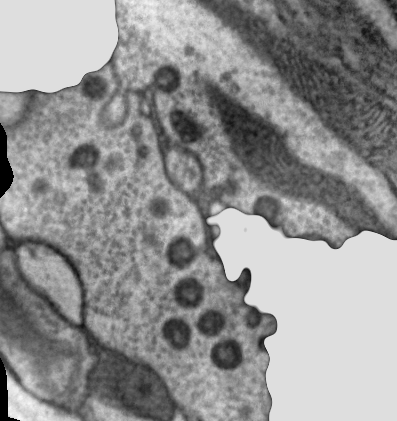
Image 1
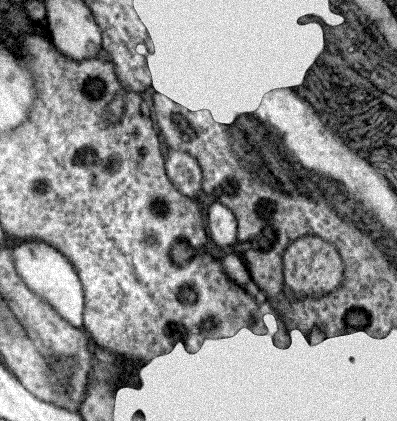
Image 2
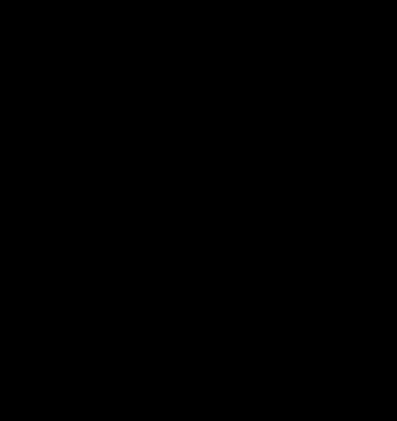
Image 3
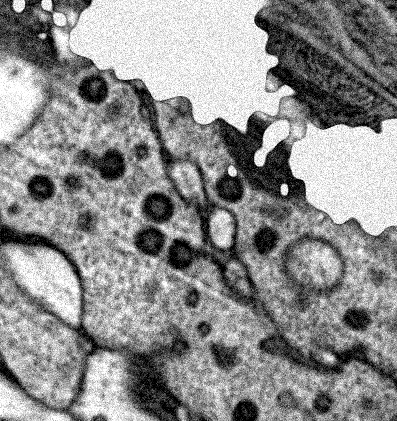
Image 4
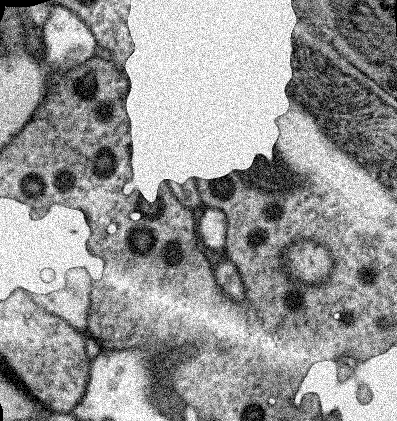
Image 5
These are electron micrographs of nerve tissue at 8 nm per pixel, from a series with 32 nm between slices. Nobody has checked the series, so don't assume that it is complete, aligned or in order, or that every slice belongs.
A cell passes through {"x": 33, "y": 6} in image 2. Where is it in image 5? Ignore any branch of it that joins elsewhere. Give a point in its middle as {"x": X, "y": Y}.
{"x": 40, "y": 11}

